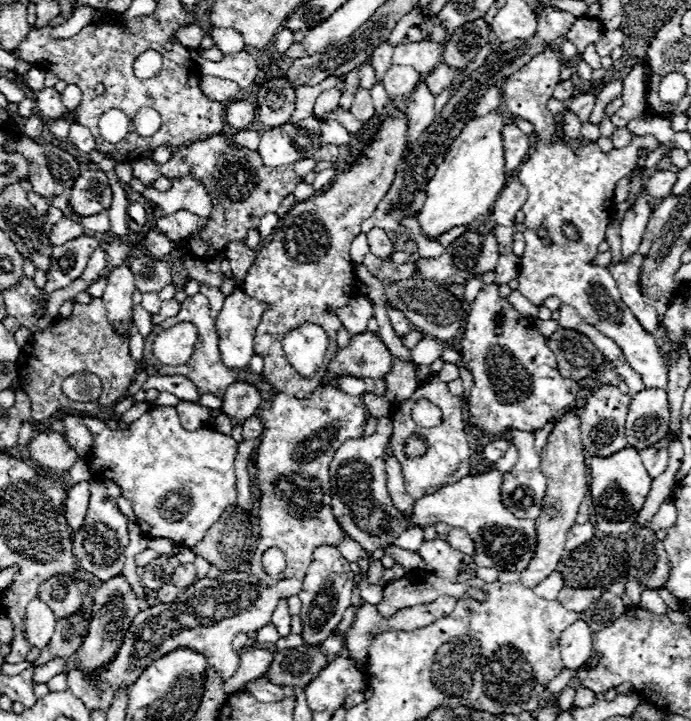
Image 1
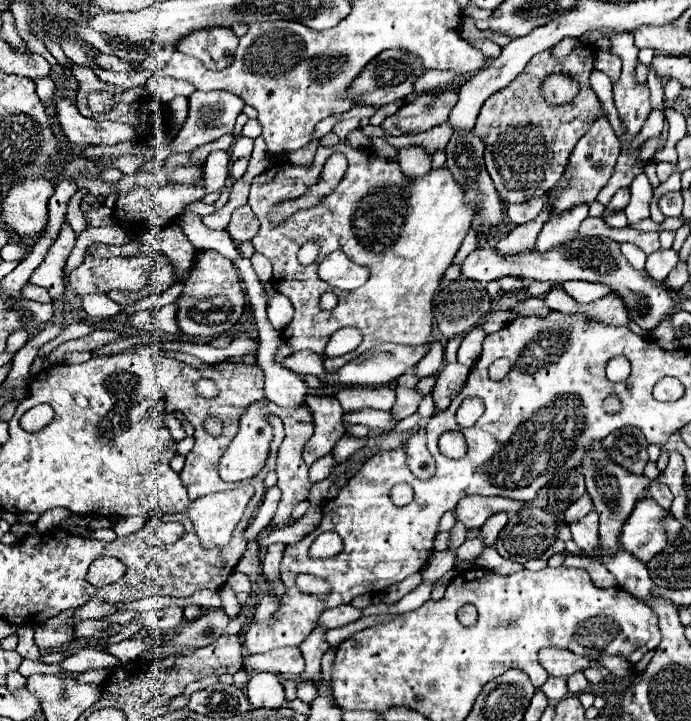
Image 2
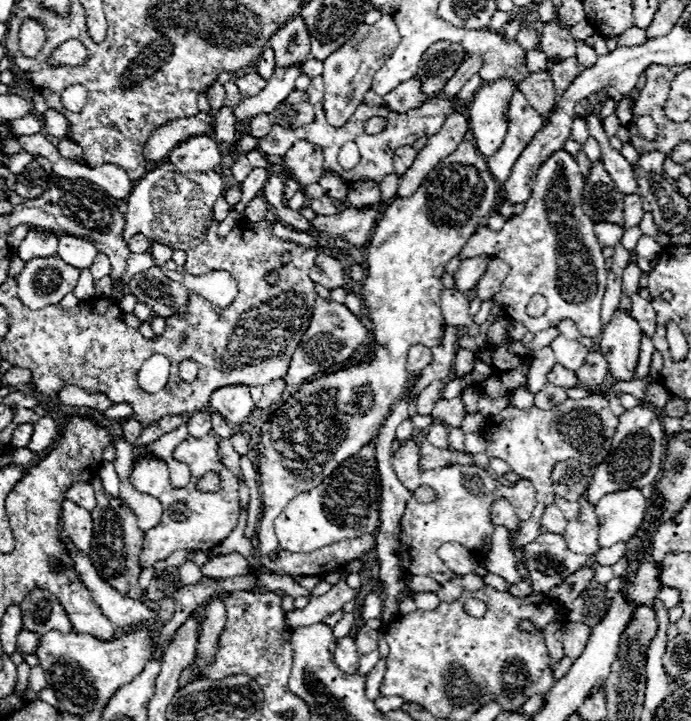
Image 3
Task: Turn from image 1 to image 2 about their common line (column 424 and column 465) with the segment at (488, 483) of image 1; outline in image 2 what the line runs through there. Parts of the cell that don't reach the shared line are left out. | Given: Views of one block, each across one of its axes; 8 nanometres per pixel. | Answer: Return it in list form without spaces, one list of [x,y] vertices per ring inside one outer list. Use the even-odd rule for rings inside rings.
[[[464,496],[454,514],[460,522],[464,522],[468,528],[482,526],[492,514],[496,512],[518,512],[522,510],[522,502],[518,500],[508,500],[502,496]]]

